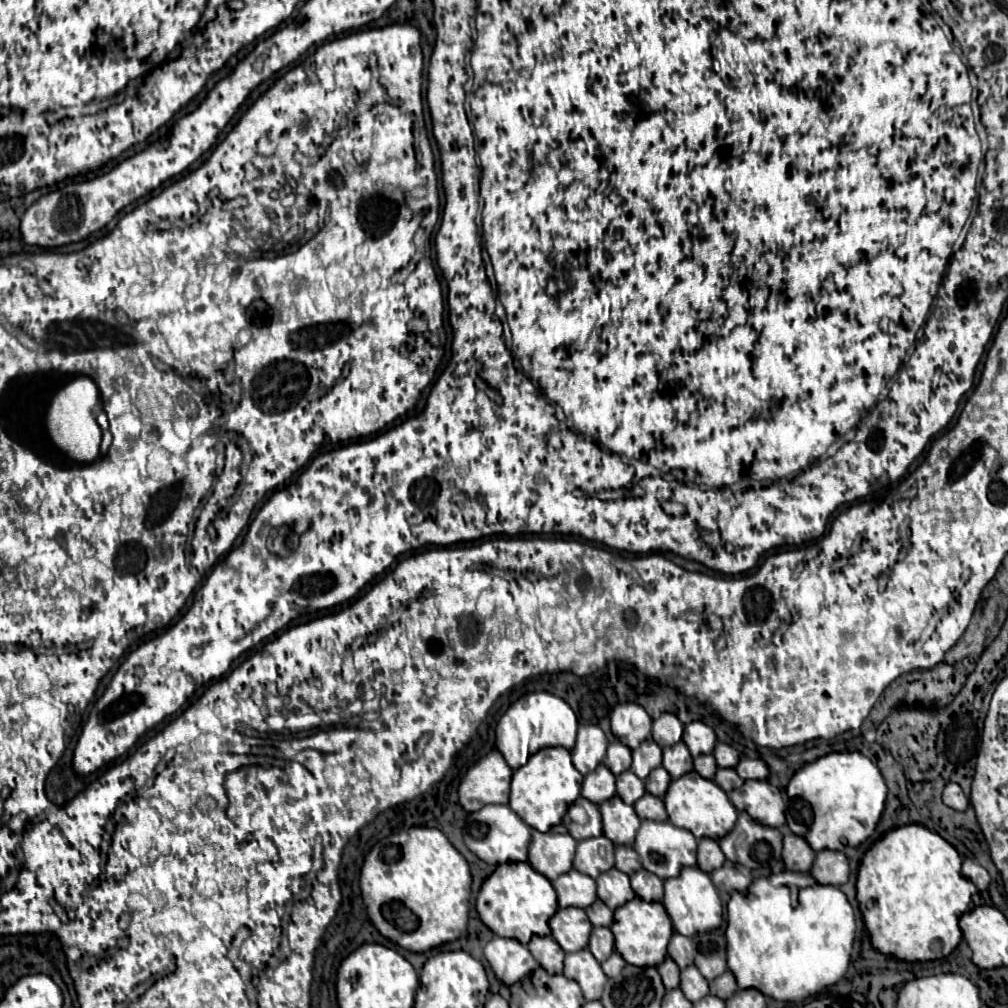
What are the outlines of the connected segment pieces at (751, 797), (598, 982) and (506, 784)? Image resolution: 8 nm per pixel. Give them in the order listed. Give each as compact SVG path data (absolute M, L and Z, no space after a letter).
M744 781L740 789L730 793L730 801L738 811L748 811L752 819L764 825L782 827L786 823L782 793L768 781Z
M588 949L566 953L564 977L572 979L580 985L586 1001L600 999L600 995L604 991L604 983L608 981L600 963L594 959L594 955Z
M490 751L464 775L458 793L460 805L472 813L488 803L508 803L510 797L512 769L500 755L500 751Z

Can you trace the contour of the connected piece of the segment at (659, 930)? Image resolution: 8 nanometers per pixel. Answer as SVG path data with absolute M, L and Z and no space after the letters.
M634 897L632 901L624 903L614 911L614 923L612 933L616 941L616 951L624 957L626 963L636 967L656 967L666 957L666 947L672 937L672 923L662 903L646 903L640 897Z

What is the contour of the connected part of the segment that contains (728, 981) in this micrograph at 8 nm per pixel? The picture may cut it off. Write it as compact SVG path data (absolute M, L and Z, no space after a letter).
M724 971L724 975L716 977L710 981L710 993L720 997L720 999L728 999L736 993L738 985L736 985L736 979L732 975L732 971Z

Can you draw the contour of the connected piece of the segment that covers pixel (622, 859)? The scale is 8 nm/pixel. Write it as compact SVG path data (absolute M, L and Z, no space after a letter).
M618 845L616 851L614 851L614 855L616 855L616 865L614 867L620 869L620 871L624 871L626 875L632 875L638 869L642 869L640 861L638 861L638 855L636 855L636 851L632 847Z

